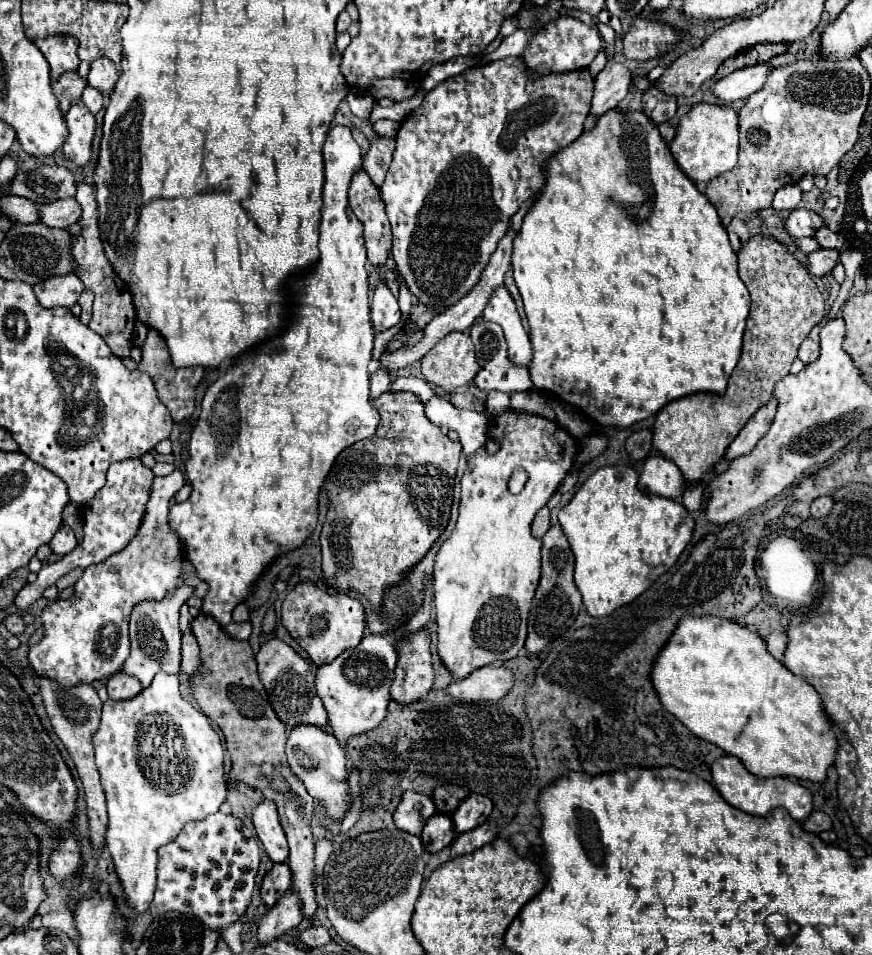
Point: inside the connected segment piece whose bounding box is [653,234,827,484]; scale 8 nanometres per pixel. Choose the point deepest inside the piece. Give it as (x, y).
(694, 431)

